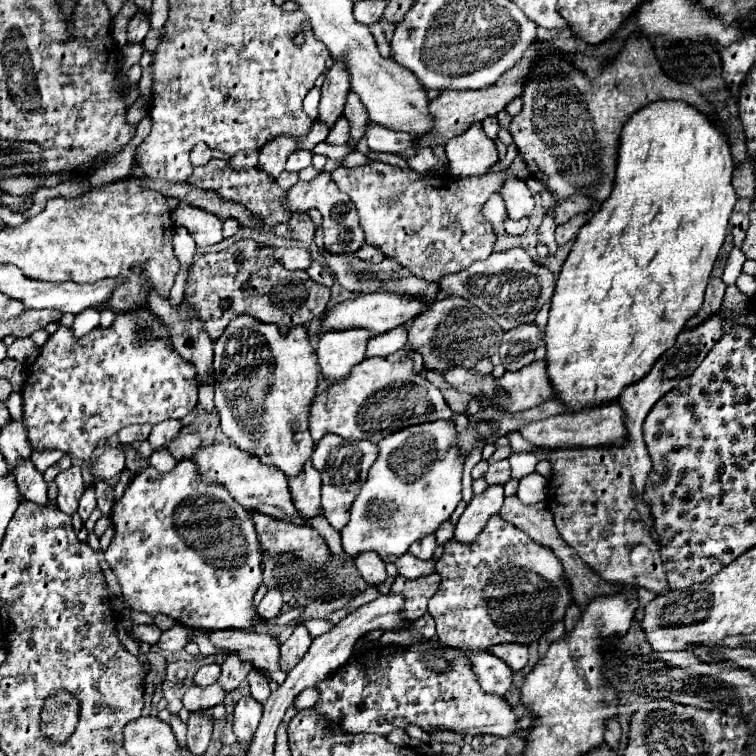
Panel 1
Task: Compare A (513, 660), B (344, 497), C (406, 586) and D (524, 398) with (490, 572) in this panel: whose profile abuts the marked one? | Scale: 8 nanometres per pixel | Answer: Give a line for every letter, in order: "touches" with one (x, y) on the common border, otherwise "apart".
A: touches (509, 642)
B: apart
C: touches (436, 591)
D: apart

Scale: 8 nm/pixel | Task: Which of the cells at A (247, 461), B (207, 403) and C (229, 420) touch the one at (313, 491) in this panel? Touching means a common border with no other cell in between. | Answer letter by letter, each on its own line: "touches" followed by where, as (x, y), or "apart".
A: touches (291, 497)
B: apart
C: touches (300, 469)

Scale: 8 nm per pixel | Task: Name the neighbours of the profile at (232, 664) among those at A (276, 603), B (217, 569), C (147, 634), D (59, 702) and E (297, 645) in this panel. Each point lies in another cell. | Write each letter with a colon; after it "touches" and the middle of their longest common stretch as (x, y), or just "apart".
A: apart
B: apart
C: apart
D: apart
E: apart

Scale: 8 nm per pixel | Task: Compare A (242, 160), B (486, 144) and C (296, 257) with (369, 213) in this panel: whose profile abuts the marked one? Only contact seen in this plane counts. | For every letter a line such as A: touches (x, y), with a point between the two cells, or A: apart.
A: apart
B: touches (464, 177)
C: apart

